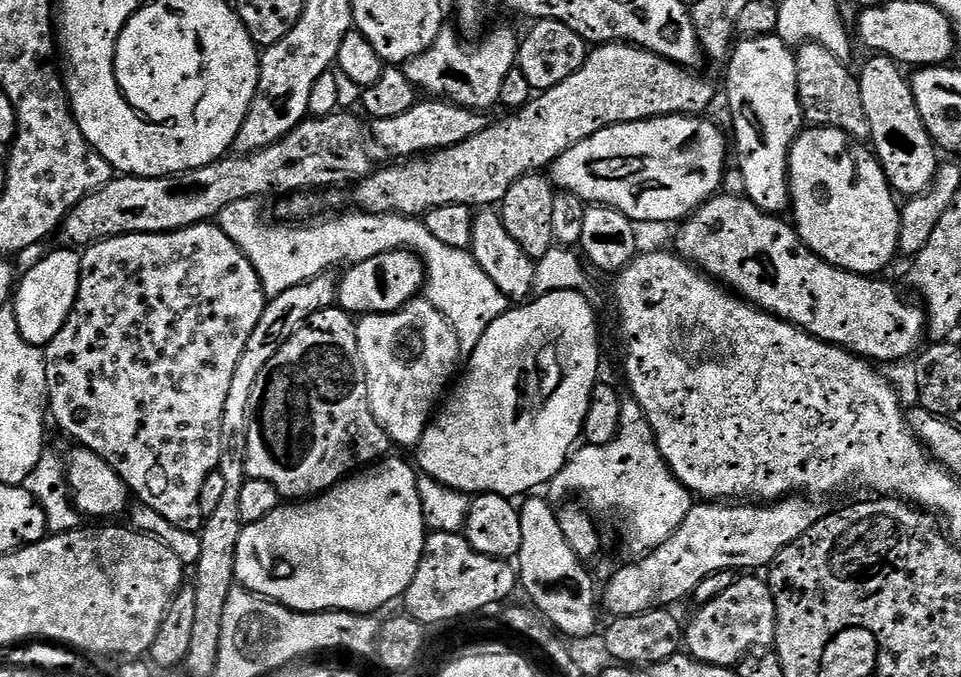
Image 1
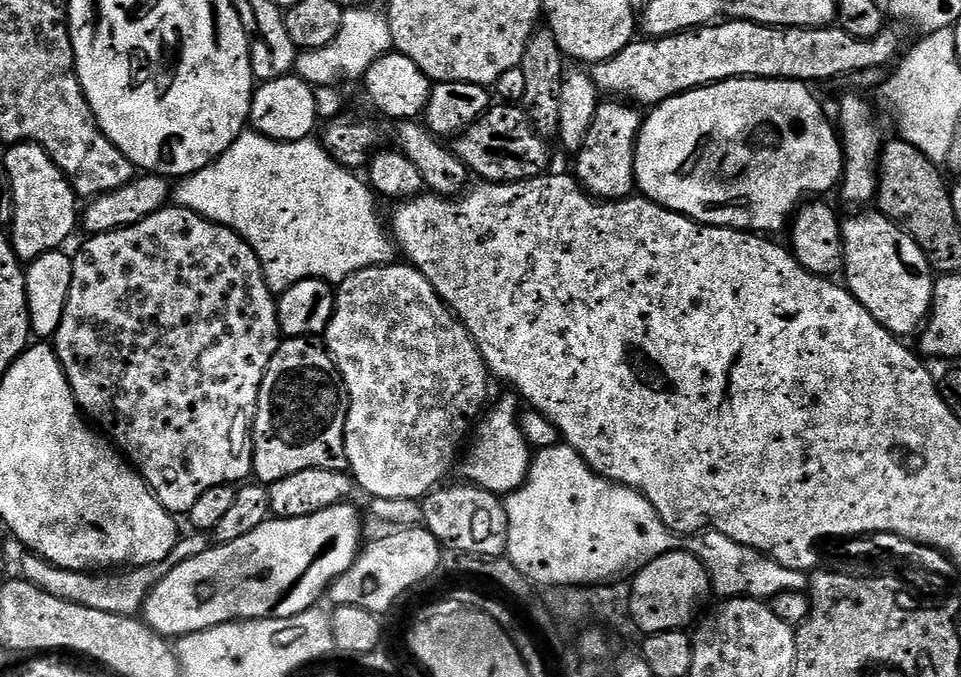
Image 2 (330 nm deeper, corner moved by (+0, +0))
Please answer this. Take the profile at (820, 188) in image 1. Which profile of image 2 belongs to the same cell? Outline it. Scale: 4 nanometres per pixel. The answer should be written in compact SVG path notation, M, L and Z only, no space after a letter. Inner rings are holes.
M864 210L861 216L852 216L842 224L844 234L844 271L843 279L852 297L874 317L887 332L897 338L908 338L908 335L919 333L932 310L932 290L934 273L928 265L928 255L918 246L912 236L907 236L893 220L879 211Z

